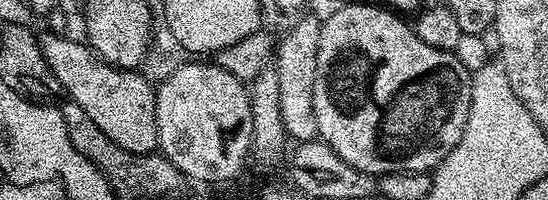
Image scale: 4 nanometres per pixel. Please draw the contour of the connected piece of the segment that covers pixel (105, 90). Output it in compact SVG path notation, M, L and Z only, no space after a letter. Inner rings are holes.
M49 31L44 35L39 38L40 50L67 100L78 103L78 107L82 107L82 111L86 111L86 115L90 115L94 124L104 134L110 135L118 147L131 153L157 152L160 140L156 122L156 89L143 72L108 65L87 44L70 42Z

